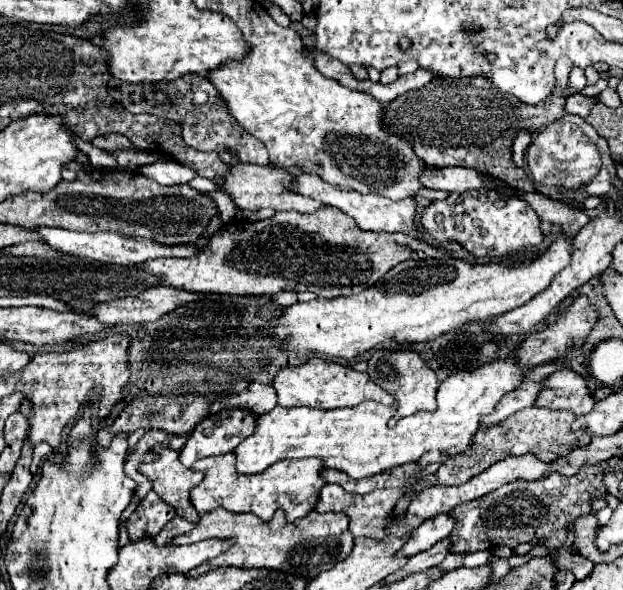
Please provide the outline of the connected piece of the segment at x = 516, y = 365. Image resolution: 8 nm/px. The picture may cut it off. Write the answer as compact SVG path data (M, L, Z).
M585 296L577 298L563 314L557 316L553 324L537 334L531 334L527 342L523 342L521 348L513 352L511 358L495 360L473 372L457 372L445 378L437 390L435 412L417 412L413 416L401 418L393 428L389 428L387 422L395 414L397 404L383 406L379 402L365 400L363 404L353 408L333 410L309 406L275 406L271 412L257 418L255 432L233 450L233 454L237 456L235 468L239 474L257 474L285 458L315 456L323 460L325 468L335 468L339 472L345 472L353 480L361 480L407 462L417 462L431 450L445 452L447 456L457 456L471 444L481 416L489 414L507 392L515 390L523 382L525 372L555 358L563 358L569 346L579 348L585 342L585 336L593 330L597 318L599 310Z

